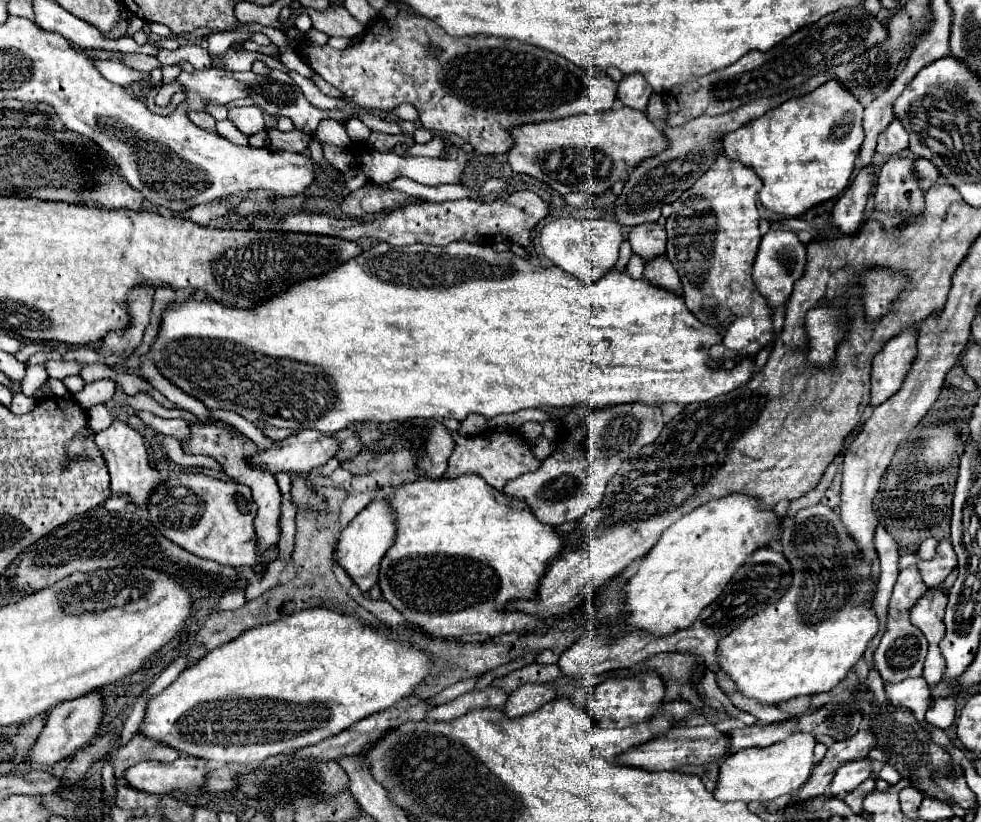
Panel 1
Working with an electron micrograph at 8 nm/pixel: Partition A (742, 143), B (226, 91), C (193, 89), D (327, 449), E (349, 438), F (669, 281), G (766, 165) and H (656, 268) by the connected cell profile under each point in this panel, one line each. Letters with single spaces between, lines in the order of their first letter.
A G
B C
D
E
F H

